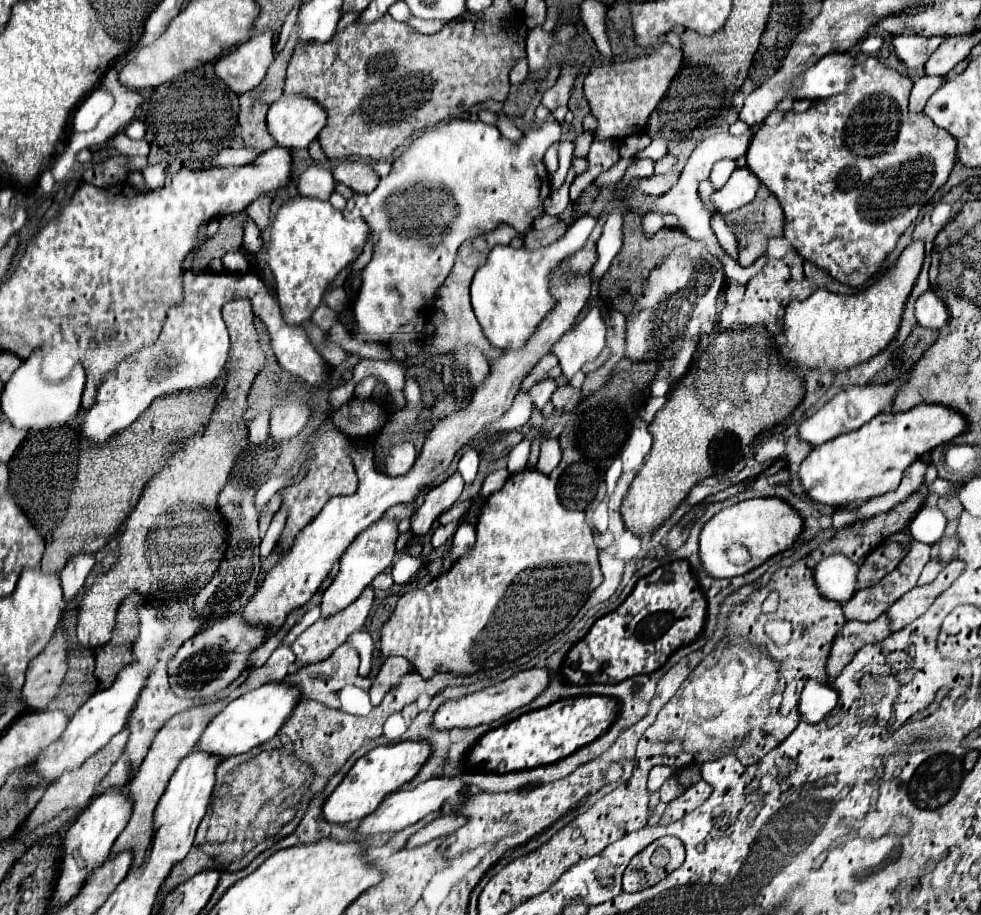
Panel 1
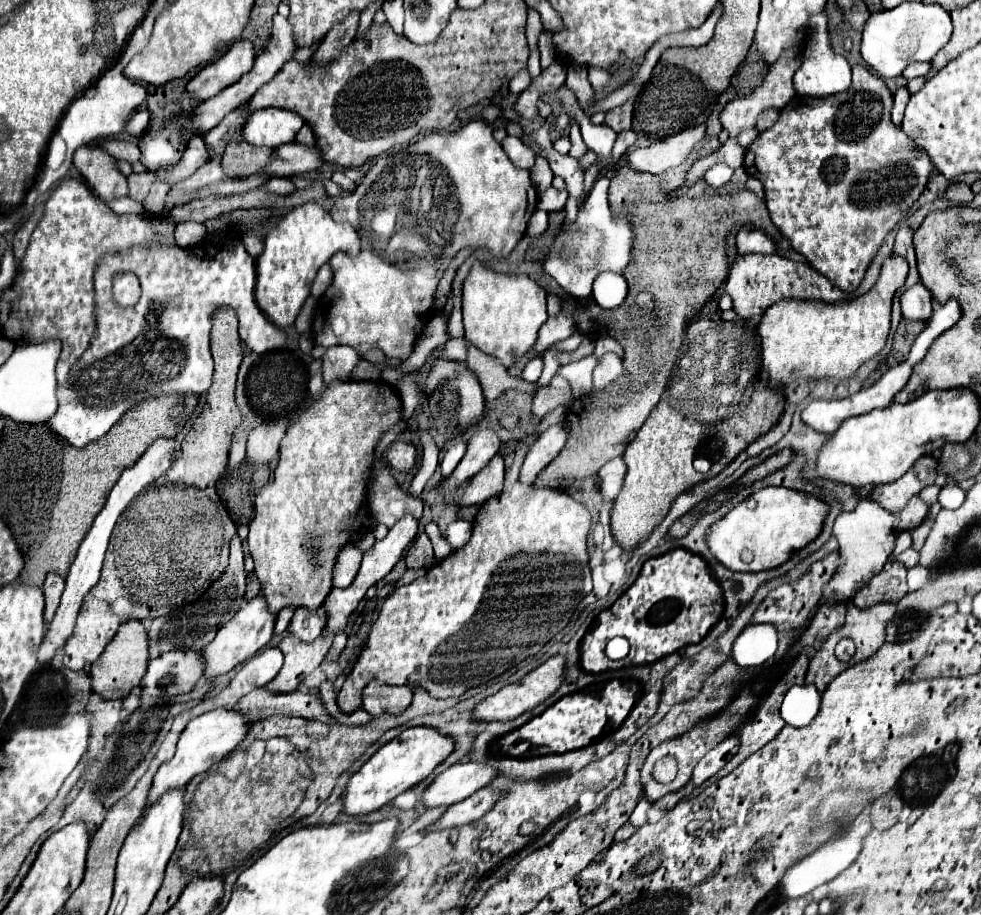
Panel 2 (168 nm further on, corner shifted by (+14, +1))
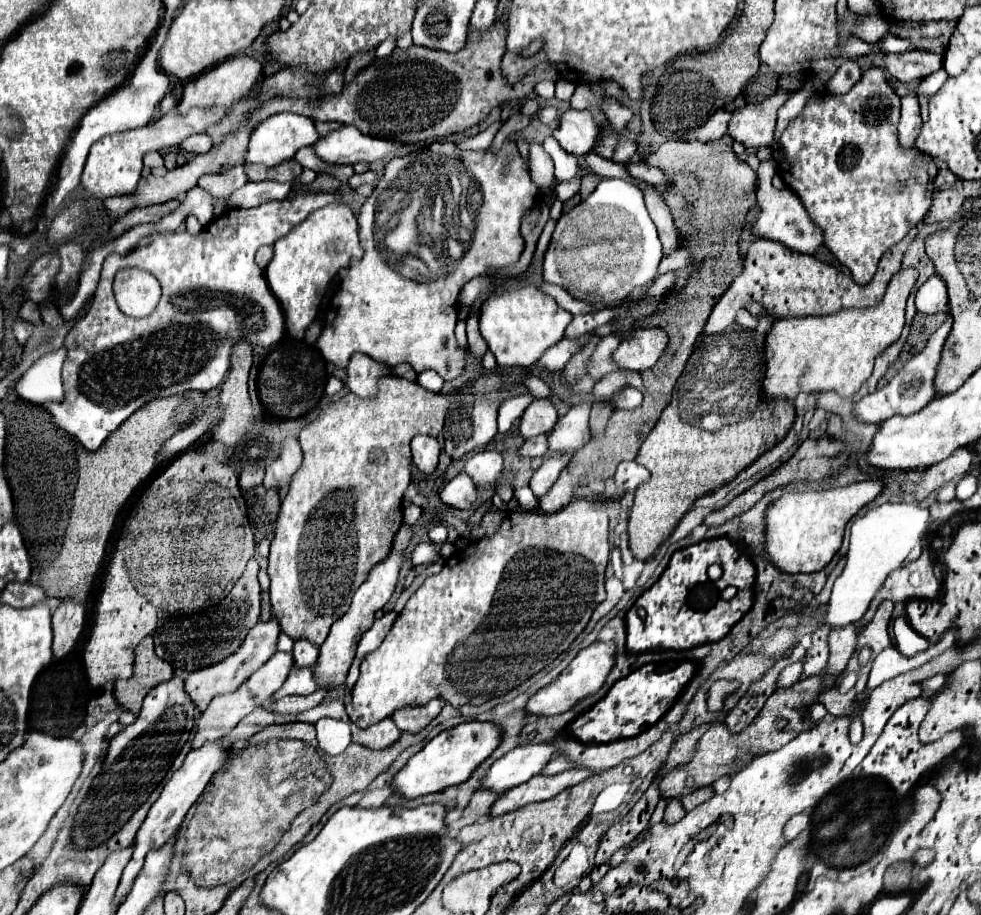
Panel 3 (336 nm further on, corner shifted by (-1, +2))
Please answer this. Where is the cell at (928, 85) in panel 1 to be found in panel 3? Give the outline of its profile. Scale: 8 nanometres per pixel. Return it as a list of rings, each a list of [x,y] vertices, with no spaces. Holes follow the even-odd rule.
[[[912,95],[902,97],[902,117],[900,117],[900,125],[898,125],[900,147],[904,147],[904,149],[914,147],[914,141],[920,133],[920,127],[922,127],[922,119],[920,119],[918,99]]]

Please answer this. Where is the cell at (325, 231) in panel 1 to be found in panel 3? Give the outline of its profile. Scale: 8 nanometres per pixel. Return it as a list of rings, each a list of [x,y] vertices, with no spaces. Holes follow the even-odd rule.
[[[332,203],[332,205],[326,205],[326,207],[310,213],[306,217],[306,221],[296,225],[286,237],[282,237],[274,243],[274,257],[266,267],[266,279],[268,279],[272,293],[280,301],[280,307],[286,317],[286,333],[290,337],[294,337],[294,339],[304,337],[308,325],[314,321],[314,317],[318,313],[320,299],[324,297],[334,275],[342,267],[348,267],[352,259],[360,259],[360,257],[362,257],[362,247],[358,243],[358,221],[356,221],[356,215],[352,213],[352,209],[342,203]]]

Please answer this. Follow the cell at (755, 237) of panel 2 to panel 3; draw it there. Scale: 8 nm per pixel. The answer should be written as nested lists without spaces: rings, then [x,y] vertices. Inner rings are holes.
[[[774,159],[770,161],[762,161],[758,167],[758,187],[756,187],[756,197],[758,197],[758,205],[760,205],[760,217],[754,225],[754,233],[758,237],[768,237],[772,241],[778,241],[782,245],[786,245],[788,249],[800,251],[800,253],[816,253],[818,247],[824,243],[824,231],[810,219],[808,211],[804,209],[800,197],[796,197],[796,193],[792,189],[774,189],[772,187],[772,175],[774,175],[776,163]]]

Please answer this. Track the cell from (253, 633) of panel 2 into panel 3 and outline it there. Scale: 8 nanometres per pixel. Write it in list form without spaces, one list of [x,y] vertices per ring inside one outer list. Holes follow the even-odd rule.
[[[270,619],[270,621],[260,621],[256,623],[246,641],[242,643],[242,647],[230,655],[228,659],[224,659],[222,663],[218,665],[212,665],[208,669],[200,669],[200,671],[192,671],[186,675],[186,683],[184,683],[184,689],[188,693],[188,697],[192,699],[192,703],[196,705],[196,709],[202,713],[210,701],[216,697],[216,695],[224,695],[224,693],[232,693],[236,687],[240,687],[258,667],[262,667],[274,653],[276,653],[276,641],[278,641],[278,635],[280,635],[280,625],[276,619]]]

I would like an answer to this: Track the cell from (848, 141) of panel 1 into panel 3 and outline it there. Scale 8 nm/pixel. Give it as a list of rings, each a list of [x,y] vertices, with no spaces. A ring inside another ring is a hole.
[[[872,67],[872,69],[868,69],[868,71],[862,75],[862,79],[860,79],[860,81],[852,87],[852,91],[846,93],[846,95],[818,93],[818,95],[804,107],[802,115],[798,115],[798,117],[792,121],[792,125],[782,133],[782,139],[780,139],[780,141],[782,141],[782,147],[784,147],[784,155],[786,155],[786,159],[784,159],[784,171],[788,171],[788,173],[782,173],[782,175],[788,177],[788,181],[784,181],[784,183],[788,183],[794,193],[798,193],[800,201],[802,201],[804,207],[808,209],[808,213],[810,213],[810,217],[814,219],[814,223],[824,229],[824,243],[826,243],[826,247],[836,255],[836,259],[838,259],[842,265],[846,265],[846,267],[852,271],[854,281],[860,283],[860,285],[868,283],[868,281],[874,277],[876,267],[878,267],[878,261],[880,261],[880,257],[884,255],[884,251],[888,251],[892,245],[896,245],[898,241],[902,241],[904,235],[906,235],[912,227],[916,227],[916,225],[922,221],[922,217],[926,215],[926,211],[928,211],[930,205],[932,205],[932,189],[934,189],[932,183],[934,183],[934,177],[936,177],[936,173],[938,173],[938,167],[936,167],[936,163],[914,165],[914,159],[918,157],[918,149],[902,149],[902,147],[900,147],[900,143],[898,143],[898,131],[896,131],[898,119],[900,119],[900,97],[894,93],[892,85],[886,81],[884,71],[882,71],[880,67]]]

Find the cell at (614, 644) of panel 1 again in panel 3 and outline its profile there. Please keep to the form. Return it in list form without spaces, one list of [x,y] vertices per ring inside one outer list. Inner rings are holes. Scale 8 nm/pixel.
[[[716,537],[716,539],[704,539],[696,545],[690,545],[686,549],[680,549],[672,555],[668,569],[662,573],[662,577],[642,593],[638,603],[628,611],[626,615],[626,629],[628,629],[628,651],[630,653],[644,653],[644,651],[662,651],[662,649],[692,649],[702,643],[720,641],[726,637],[726,633],[752,609],[754,605],[754,581],[756,581],[756,567],[752,565],[748,553],[744,551],[744,545],[738,541],[732,541],[728,537]],[[720,565],[722,577],[718,581],[708,579],[708,567]]]

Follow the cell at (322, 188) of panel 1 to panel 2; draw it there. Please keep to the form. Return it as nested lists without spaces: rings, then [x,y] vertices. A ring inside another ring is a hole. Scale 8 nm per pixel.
[[[271,178],[271,180],[265,182],[265,188],[267,188],[269,192],[275,192],[275,194],[285,196],[285,194],[291,194],[297,186],[293,184],[291,178]]]

